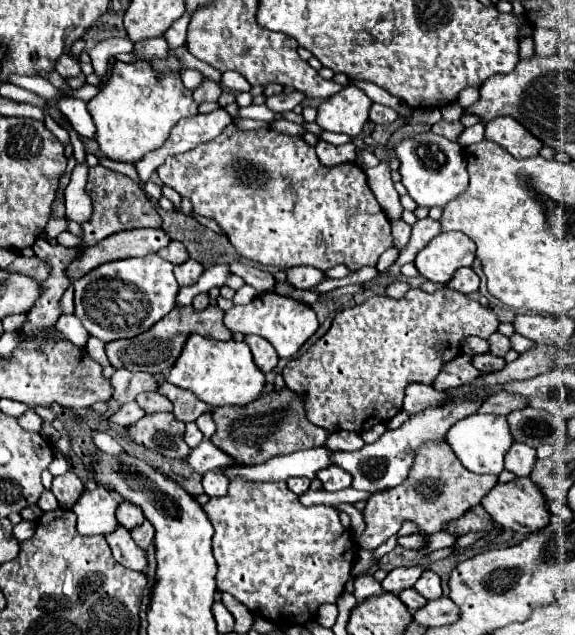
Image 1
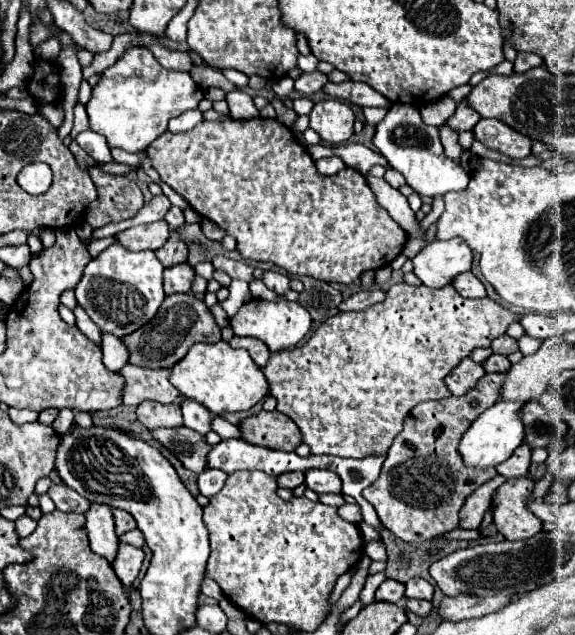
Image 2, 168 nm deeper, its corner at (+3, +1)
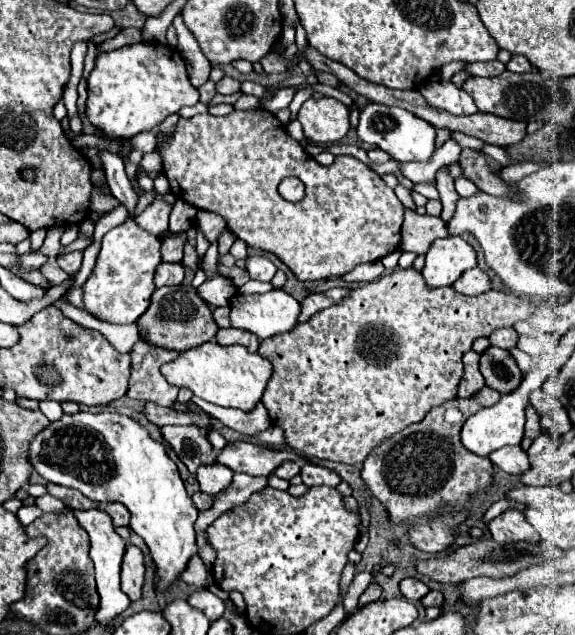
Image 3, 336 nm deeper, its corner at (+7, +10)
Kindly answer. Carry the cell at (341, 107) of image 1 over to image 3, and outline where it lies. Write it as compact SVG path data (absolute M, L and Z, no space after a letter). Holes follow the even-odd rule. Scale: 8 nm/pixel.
M310 98L298 112L306 140L314 144L334 144L342 140L350 128L348 108L334 98Z

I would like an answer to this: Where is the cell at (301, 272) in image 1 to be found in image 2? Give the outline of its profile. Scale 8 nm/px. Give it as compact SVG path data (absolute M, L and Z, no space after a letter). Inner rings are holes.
M266 271L264 273L264 285L276 293L288 293L290 291L290 277L282 275L282 273L274 273L274 271Z

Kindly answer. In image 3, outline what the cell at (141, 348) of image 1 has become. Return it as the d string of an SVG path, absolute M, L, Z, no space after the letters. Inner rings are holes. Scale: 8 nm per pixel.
M180 284L164 286L152 294L148 312L144 312L144 316L138 320L138 330L144 332L144 340L148 340L150 344L184 352L210 342L216 336L218 326L212 318L212 310L208 308L208 304L204 304L204 300L200 300L200 296L196 296L196 290L192 286Z

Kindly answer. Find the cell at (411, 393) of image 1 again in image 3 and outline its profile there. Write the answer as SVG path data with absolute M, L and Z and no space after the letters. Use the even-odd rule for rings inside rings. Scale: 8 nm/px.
M484 386L472 398L458 398L432 408L422 422L406 426L398 434L380 442L362 466L362 480L372 494L386 506L392 522L410 522L416 516L432 516L442 512L446 504L464 506L472 496L482 494L492 482L492 462L484 456L472 454L460 442L460 428L482 408L500 400L498 392Z

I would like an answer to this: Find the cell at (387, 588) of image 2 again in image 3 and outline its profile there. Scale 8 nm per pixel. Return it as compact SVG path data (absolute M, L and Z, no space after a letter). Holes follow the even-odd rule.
M370 584L370 586L366 588L366 592L360 596L360 600L358 600L358 608L366 606L366 604L370 604L370 602L380 600L380 596L382 596L382 588L380 588L378 584Z

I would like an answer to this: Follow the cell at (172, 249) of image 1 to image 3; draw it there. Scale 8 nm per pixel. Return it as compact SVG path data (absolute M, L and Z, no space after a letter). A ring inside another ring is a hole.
M172 234L162 238L162 260L164 262L182 262L182 248L184 248L186 234Z

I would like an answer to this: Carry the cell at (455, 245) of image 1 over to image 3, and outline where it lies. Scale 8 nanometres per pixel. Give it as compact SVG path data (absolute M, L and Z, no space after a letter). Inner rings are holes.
M450 236L432 244L422 276L430 288L442 288L452 286L470 268L476 268L474 248L460 236Z

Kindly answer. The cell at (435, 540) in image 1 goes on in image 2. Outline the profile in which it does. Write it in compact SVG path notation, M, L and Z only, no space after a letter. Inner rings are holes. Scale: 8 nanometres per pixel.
M496 475L492 481L478 487L472 495L468 495L464 507L460 509L460 529L478 530L486 511L490 509L490 497L492 493L504 483L506 479L502 475Z

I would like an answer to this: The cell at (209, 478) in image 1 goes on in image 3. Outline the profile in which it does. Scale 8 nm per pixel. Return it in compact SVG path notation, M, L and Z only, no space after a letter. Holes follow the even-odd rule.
M224 464L200 466L200 470L196 474L200 490L204 494L208 494L208 496L216 496L224 488L228 488L232 484L232 476L234 476L234 472L228 466L224 466Z

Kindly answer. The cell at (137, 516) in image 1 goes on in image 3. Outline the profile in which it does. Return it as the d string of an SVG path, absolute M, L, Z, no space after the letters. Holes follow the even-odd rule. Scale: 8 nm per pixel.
M104 504L102 510L112 518L114 526L128 526L130 522L130 512L122 504Z

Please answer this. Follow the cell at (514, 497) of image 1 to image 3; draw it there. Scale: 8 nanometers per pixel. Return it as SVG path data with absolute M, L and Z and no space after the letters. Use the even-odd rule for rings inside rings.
M508 510L494 518L488 524L488 530L492 534L492 540L498 544L512 544L512 542L530 542L536 544L540 540L538 532L532 524L524 518L524 512L520 510Z

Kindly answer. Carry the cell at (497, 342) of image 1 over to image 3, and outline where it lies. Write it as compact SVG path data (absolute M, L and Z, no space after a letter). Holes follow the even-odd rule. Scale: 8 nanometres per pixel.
M500 328L496 332L492 332L490 336L490 344L504 348L504 350L512 350L518 344L518 334L514 328Z

